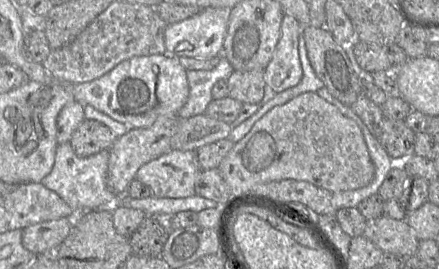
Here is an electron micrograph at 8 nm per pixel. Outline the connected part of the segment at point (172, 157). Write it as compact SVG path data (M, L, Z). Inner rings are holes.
M171 149L144 164L135 178L149 187L154 197L186 198L195 195L200 172L196 151Z

